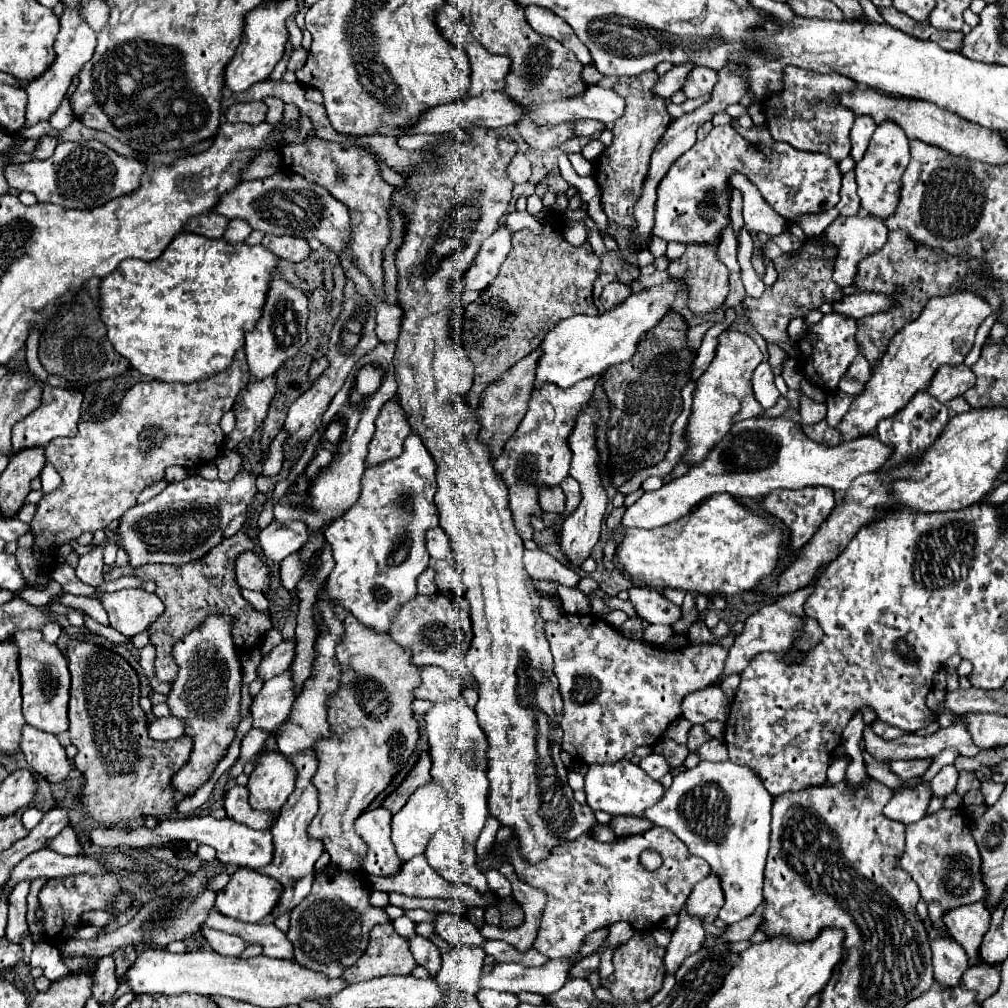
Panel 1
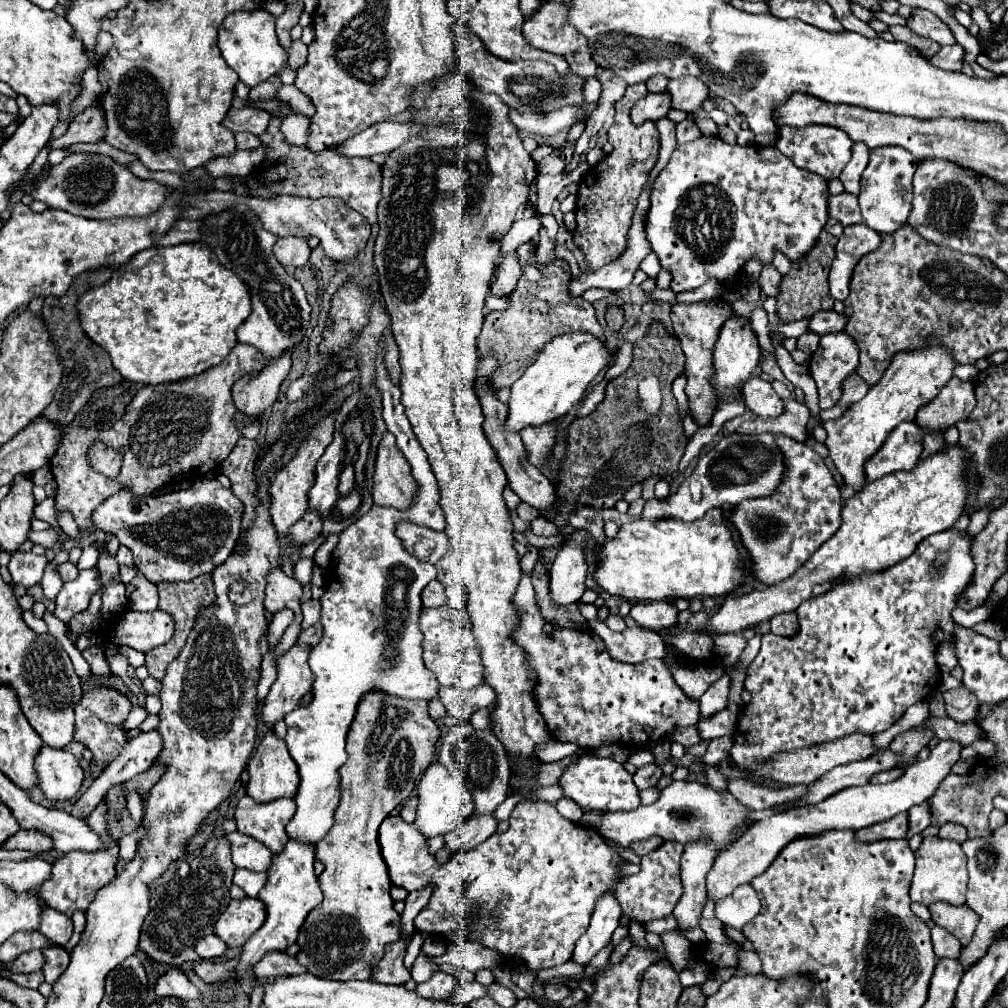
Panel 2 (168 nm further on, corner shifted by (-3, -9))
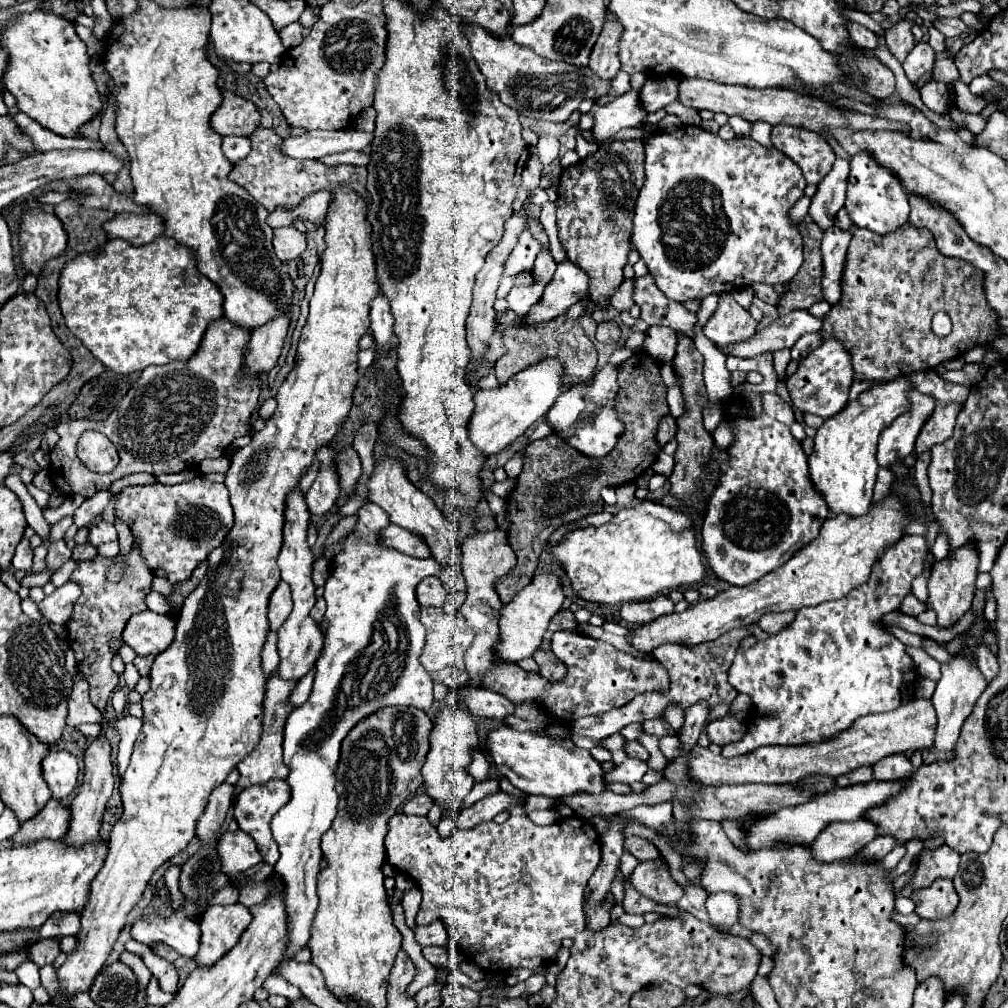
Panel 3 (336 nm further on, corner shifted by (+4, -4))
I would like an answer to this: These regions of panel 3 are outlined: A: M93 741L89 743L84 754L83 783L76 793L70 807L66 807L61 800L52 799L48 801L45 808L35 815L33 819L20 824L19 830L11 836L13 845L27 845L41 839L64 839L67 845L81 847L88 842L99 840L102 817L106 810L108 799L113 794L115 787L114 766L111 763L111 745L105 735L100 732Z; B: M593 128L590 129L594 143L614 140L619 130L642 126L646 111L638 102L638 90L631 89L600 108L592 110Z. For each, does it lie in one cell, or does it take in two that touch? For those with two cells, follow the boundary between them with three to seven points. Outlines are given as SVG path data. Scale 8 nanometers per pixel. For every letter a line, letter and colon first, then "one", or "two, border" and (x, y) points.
A: two, border (70, 807), (69, 825), (64, 838)
B: one

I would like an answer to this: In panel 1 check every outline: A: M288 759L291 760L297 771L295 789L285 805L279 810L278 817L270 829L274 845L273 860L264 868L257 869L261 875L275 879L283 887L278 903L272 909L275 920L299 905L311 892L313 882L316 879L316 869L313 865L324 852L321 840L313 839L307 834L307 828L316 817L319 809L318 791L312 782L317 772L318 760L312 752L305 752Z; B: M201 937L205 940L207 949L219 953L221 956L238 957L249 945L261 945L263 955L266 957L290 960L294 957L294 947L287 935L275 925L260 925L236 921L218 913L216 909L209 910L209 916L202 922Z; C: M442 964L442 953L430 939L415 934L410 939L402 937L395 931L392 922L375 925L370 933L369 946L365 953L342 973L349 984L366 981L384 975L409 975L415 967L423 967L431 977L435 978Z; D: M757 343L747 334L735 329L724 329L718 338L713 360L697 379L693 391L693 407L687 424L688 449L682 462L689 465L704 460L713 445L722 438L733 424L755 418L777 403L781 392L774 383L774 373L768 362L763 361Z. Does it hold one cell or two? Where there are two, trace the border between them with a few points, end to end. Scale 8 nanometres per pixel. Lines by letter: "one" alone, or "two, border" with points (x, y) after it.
A: one
B: two, border (202, 928), (214, 927), (221, 931), (234, 933), (247, 946)
C: two, border (408, 939), (410, 953), (418, 965)
D: two, border (762, 362), (754, 369), (750, 376), (750, 386), (754, 399), (763, 410)

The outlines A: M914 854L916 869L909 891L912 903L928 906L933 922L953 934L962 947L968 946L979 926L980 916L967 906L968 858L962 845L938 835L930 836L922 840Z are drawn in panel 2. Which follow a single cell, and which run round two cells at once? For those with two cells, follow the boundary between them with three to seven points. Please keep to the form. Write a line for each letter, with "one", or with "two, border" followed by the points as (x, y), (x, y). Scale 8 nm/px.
A: two, border (927, 905), (936, 901), (946, 901), (951, 905), (966, 905)

